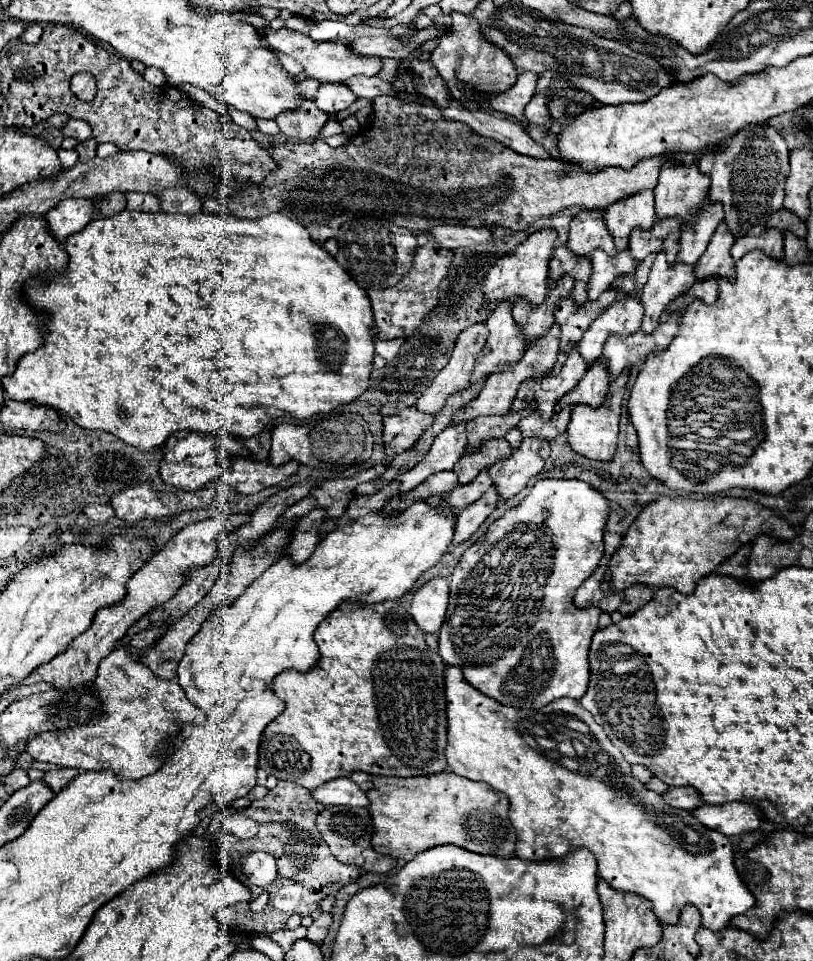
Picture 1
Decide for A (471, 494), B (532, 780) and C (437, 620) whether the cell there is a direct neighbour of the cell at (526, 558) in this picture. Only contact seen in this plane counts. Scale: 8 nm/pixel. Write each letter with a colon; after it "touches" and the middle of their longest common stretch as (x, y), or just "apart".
A: apart
B: touches (503, 702)
C: touches (447, 605)

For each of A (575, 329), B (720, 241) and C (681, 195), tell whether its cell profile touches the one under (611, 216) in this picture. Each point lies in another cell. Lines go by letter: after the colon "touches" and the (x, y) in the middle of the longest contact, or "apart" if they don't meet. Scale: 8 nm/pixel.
A: apart
B: apart
C: touches (654, 204)

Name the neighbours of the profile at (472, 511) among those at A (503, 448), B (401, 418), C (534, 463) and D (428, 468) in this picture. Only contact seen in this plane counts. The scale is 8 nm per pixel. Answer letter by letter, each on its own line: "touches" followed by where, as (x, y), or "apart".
A: apart
B: apart
C: touches (498, 491)
D: apart

